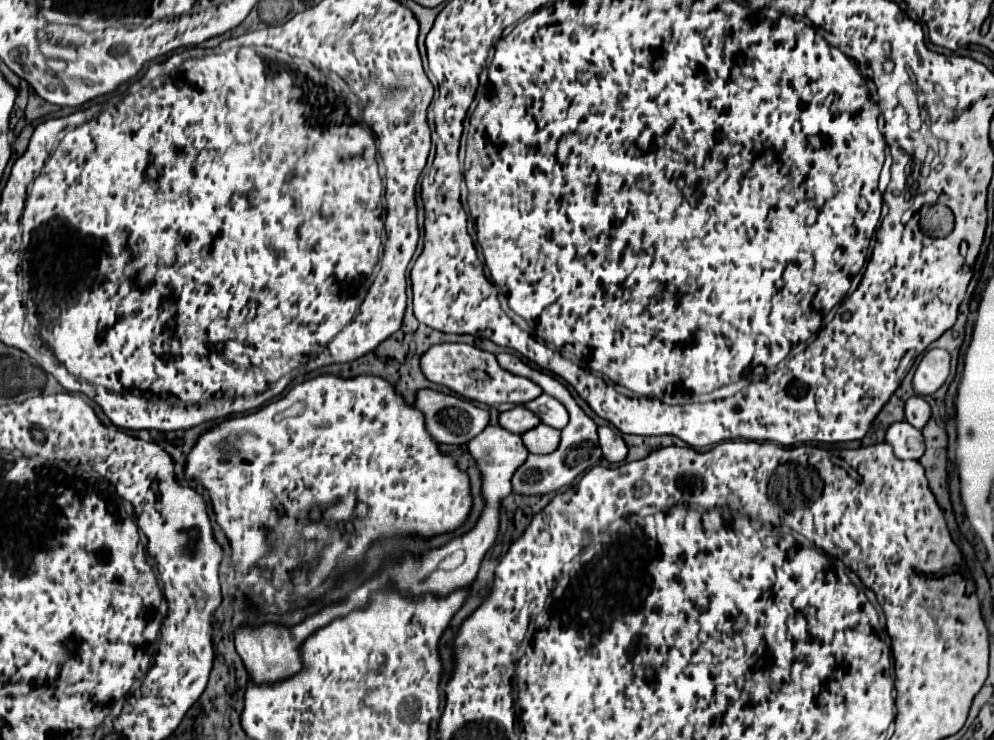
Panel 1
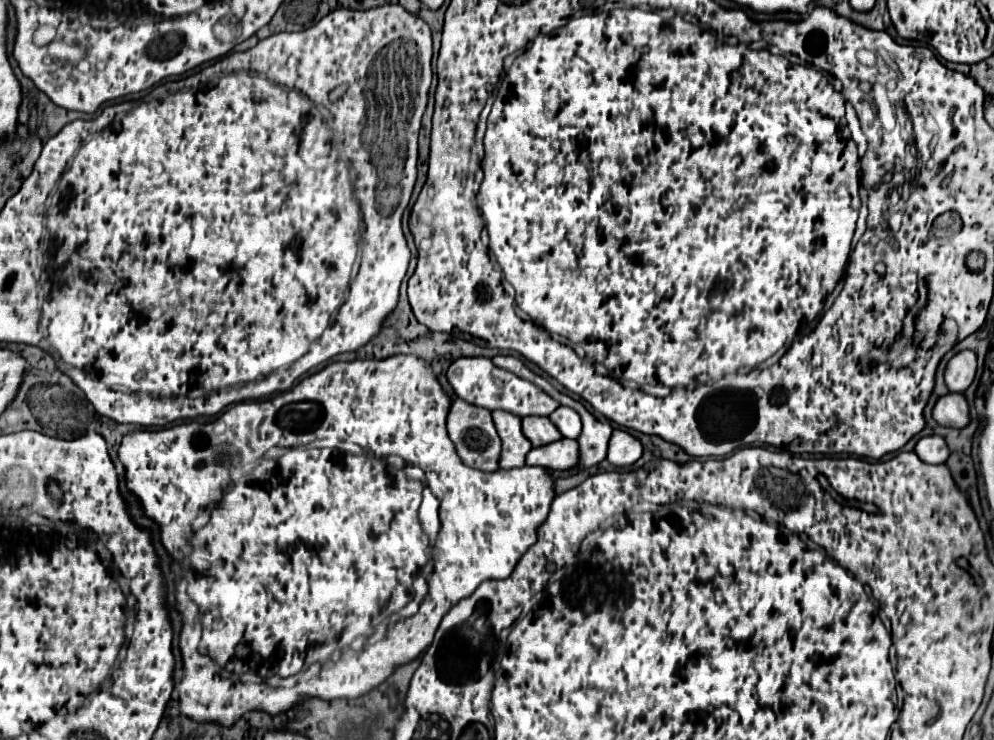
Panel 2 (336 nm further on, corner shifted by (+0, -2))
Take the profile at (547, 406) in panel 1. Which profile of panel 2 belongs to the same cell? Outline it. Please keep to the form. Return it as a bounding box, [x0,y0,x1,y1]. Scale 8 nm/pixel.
[550,407,582,439]

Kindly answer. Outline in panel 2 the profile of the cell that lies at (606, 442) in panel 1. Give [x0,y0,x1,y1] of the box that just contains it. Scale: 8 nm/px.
[606,429,642,467]

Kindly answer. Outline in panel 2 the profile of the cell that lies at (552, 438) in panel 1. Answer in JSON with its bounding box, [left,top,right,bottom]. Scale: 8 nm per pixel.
[526,439,580,471]

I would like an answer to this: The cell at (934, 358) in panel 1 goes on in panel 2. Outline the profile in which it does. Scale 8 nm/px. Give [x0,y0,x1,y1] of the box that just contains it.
[944,351,978,393]

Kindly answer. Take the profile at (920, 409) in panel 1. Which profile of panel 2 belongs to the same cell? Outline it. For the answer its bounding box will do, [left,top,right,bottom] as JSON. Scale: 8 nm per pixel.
[932,393,970,429]

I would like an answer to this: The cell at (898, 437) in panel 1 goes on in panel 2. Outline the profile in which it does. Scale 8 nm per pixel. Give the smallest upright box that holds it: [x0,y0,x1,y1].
[916,435,950,465]

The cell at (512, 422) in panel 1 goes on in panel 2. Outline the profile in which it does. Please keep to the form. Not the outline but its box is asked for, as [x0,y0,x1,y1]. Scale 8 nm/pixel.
[522,417,562,447]

